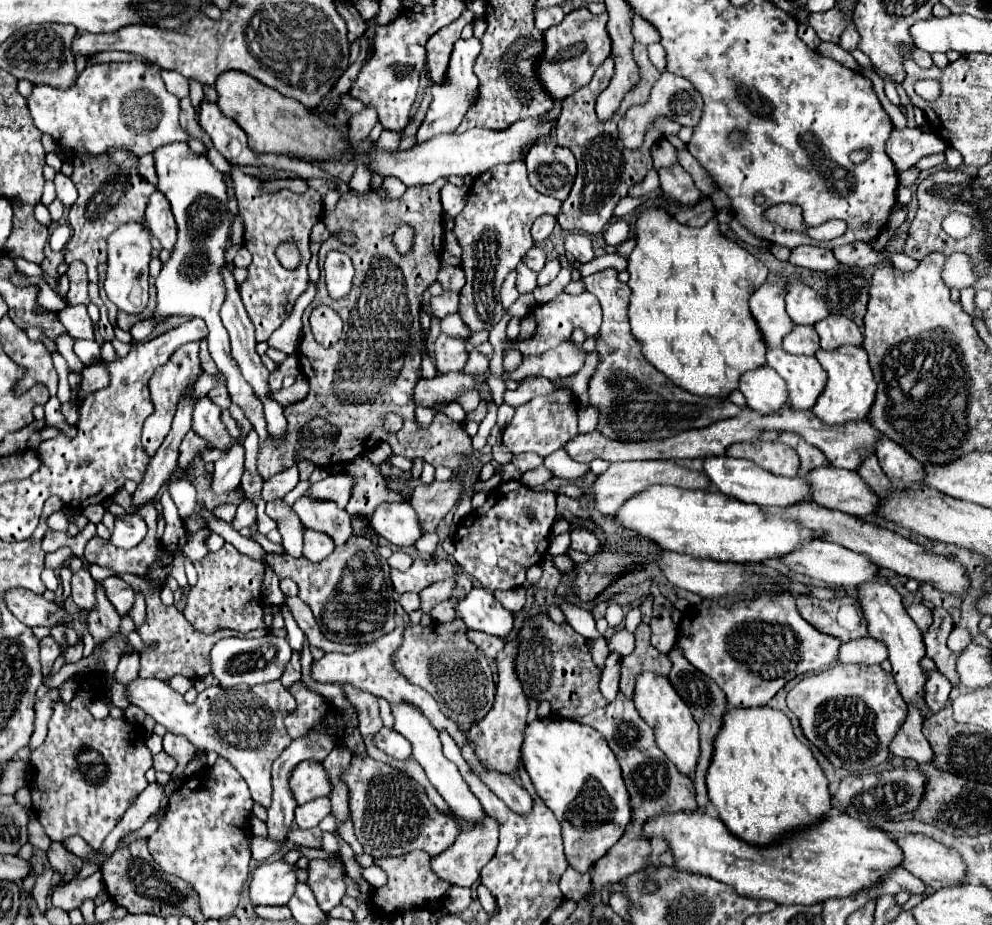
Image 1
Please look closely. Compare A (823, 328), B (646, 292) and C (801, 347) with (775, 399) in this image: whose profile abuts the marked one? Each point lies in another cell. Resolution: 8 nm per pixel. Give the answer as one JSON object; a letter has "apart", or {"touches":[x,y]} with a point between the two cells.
{"A":"apart","B":{"touches":[745,371]},"C":"apart"}

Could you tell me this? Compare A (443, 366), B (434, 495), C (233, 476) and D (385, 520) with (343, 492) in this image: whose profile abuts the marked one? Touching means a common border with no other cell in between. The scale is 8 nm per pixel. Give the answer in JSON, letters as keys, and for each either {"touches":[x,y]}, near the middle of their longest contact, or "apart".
{"A":"apart","B":"apart","C":"apart","D":"apart"}

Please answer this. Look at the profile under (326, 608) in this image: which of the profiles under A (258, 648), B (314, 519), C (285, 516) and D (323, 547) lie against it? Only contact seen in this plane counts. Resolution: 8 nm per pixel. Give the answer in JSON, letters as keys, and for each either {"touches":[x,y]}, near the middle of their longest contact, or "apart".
{"A":"apart","B":{"touches":[345,541]},"C":{"touches":[293,556]},"D":{"touches":[320,560]}}

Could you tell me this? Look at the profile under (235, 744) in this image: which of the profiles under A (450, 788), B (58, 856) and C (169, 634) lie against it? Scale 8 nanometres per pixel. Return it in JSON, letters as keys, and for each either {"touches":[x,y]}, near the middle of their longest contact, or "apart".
{"A":"apart","B":"apart","C":{"touches":[153,678]}}

